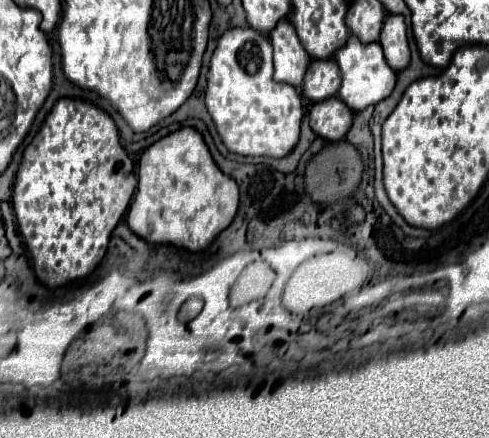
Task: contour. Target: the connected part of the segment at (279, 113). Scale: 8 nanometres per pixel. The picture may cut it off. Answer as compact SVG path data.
M252 27L228 29L212 53L204 103L224 145L238 155L288 155L300 137L302 99L296 87L274 81L270 39Z

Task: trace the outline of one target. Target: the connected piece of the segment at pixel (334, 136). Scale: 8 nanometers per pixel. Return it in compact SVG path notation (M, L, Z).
M338 97L324 99L310 109L310 127L316 135L328 141L340 141L352 125L352 111Z

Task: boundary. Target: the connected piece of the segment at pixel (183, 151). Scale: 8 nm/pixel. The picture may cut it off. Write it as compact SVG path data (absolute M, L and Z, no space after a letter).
M182 127L142 153L138 189L126 223L148 243L172 243L190 251L202 251L230 225L236 209L238 183L214 163L204 137L194 127Z

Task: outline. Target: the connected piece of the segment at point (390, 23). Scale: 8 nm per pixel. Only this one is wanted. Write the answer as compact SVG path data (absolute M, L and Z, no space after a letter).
M386 15L380 33L380 45L386 61L394 71L402 71L410 61L410 49L406 39L406 23L402 15Z

